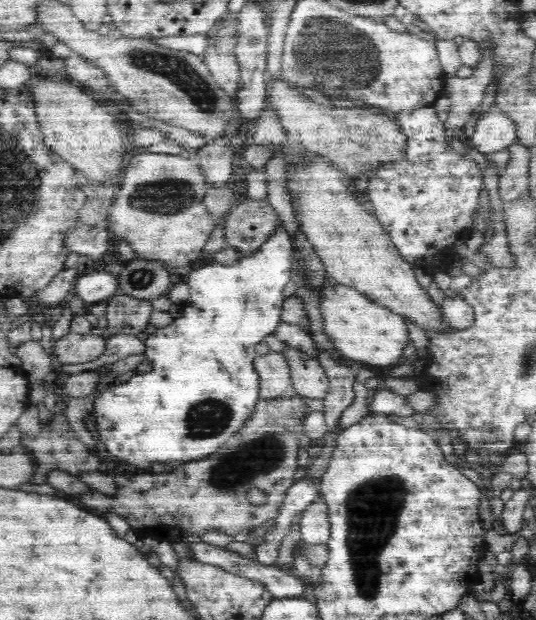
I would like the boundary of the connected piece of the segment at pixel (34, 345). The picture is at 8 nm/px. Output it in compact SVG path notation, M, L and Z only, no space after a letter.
M31 340L16 346L16 356L23 361L21 371L30 383L44 379L54 369L50 357L40 342Z

